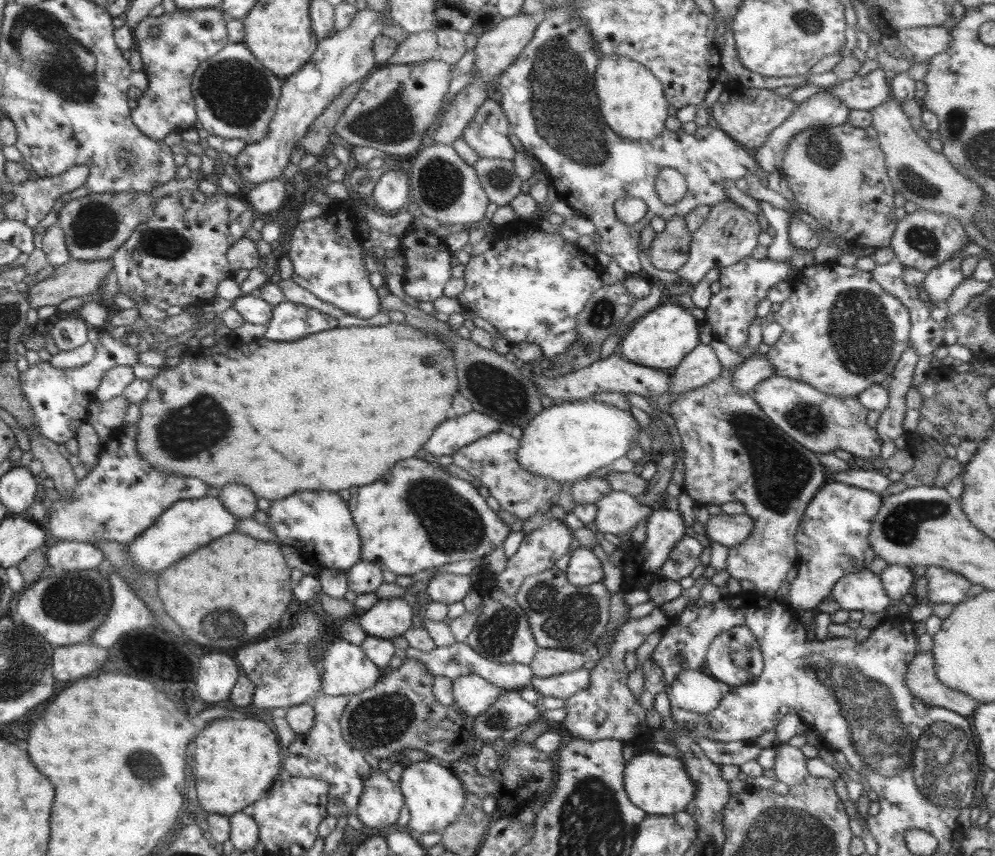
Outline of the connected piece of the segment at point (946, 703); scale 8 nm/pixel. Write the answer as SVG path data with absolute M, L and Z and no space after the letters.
M930 651L916 654L912 663L908 664L904 682L912 698L918 698L926 706L939 706L971 718L979 704L978 701L974 702L974 698L944 686L936 678L934 658Z

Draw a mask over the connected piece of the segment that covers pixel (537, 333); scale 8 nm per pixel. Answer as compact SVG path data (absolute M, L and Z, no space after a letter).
M544 228L534 230L530 236L526 234L508 234L506 242L501 239L500 244L492 246L482 254L472 255L466 264L464 272L465 288L456 299L464 310L478 314L496 328L498 333L511 343L519 342L538 344L543 352L543 358L554 361L558 354L565 354L569 344L577 339L577 314L588 302L589 296L603 287L602 274L605 265L596 254L582 250L577 242L571 243L555 230Z

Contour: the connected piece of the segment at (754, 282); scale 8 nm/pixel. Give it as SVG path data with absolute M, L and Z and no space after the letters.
M752 255L741 261L718 270L720 272L720 292L713 294L709 305L705 308L707 322L712 326L713 336L716 340L728 344L731 350L738 352L743 349L748 340L748 327L750 322L757 322L756 304L763 298L767 298L767 292L779 282L792 283L798 274L798 269L789 264L782 264L774 260L758 259Z

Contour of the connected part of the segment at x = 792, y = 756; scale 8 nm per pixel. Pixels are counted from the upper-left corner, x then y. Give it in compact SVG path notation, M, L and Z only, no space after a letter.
M788 743L775 745L776 764L774 766L775 777L789 787L802 782L808 776L807 758L801 750L790 746Z

